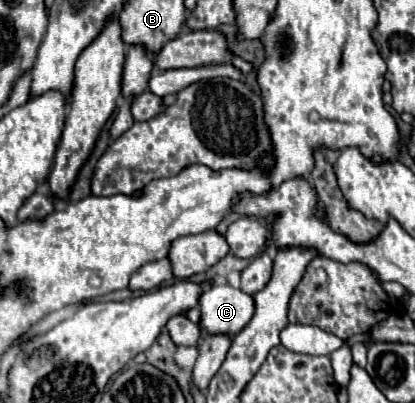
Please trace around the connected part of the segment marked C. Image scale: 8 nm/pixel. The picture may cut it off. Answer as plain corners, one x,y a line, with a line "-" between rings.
230,284
210,286
200,298
200,326
212,334
238,334
254,314
254,298

